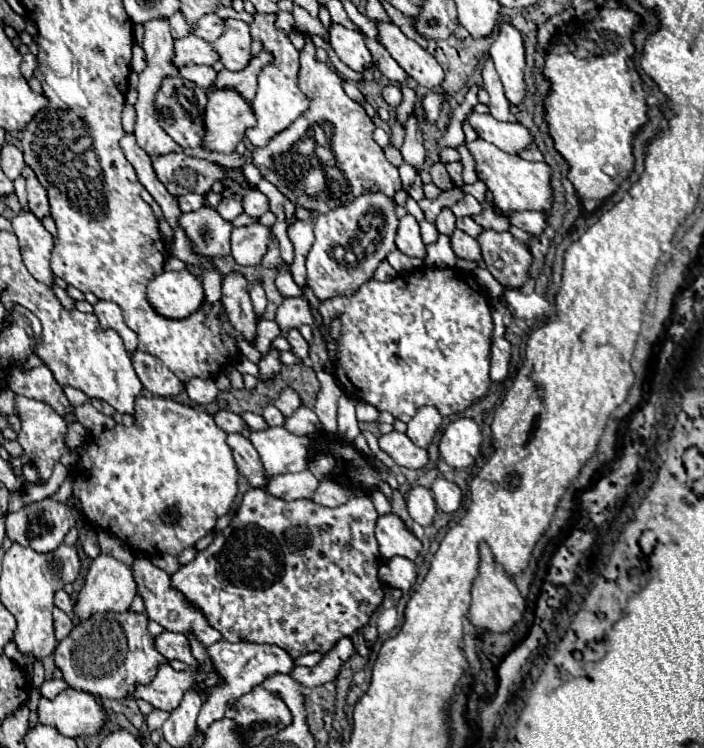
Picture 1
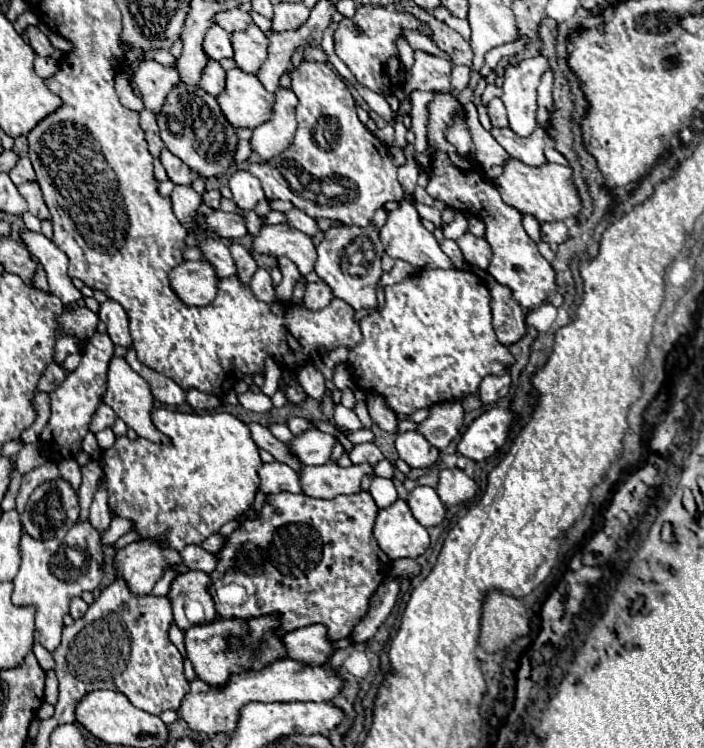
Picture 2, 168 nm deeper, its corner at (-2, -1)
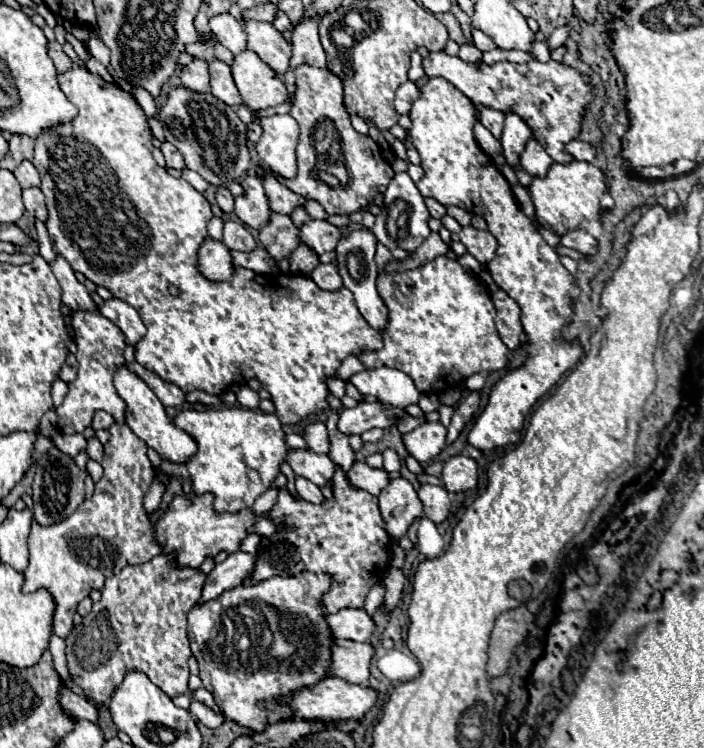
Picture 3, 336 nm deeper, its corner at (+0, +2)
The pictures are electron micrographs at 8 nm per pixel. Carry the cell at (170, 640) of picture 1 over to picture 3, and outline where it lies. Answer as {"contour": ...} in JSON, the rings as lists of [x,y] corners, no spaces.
{"contour":[[[300,572],[300,576],[272,576],[254,586],[226,590],[218,598],[196,604],[188,612],[188,640],[192,654],[200,664],[200,678],[228,720],[250,732],[262,732],[268,724],[284,720],[284,712],[268,712],[268,708],[258,706],[260,702],[272,700],[272,696],[298,692],[300,688],[314,688],[328,676],[334,636],[324,620],[326,612],[322,596],[330,590],[330,584],[332,576],[316,576],[314,572]]]}

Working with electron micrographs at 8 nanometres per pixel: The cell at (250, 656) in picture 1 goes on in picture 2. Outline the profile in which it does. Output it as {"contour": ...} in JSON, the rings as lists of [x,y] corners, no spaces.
{"contour":[[[310,625],[302,627],[298,631],[290,631],[282,637],[284,649],[286,649],[286,659],[294,659],[296,663],[324,663],[328,655],[334,653],[332,641],[326,637],[326,627],[322,625]]]}

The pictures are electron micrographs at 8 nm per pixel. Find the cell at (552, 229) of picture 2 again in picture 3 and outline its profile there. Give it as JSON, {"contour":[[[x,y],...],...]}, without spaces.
{"contour":[[[570,230],[570,232],[562,234],[560,240],[562,240],[564,246],[574,248],[574,250],[578,250],[582,254],[588,254],[588,256],[598,252],[598,240],[590,234],[586,234],[584,230]]]}

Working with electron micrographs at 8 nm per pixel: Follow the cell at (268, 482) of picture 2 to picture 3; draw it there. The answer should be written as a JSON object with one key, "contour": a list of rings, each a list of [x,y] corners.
{"contour":[[[298,476],[296,478],[296,490],[306,502],[312,502],[312,504],[322,504],[324,502],[324,496],[322,496],[320,488],[316,484],[312,484],[308,478]]]}

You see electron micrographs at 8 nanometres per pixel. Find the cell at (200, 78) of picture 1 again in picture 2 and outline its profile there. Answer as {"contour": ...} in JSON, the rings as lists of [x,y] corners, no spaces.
{"contour":[[[210,61],[210,63],[204,67],[198,85],[200,85],[204,91],[208,91],[210,95],[218,97],[218,95],[224,91],[224,77],[226,77],[226,71],[220,67],[220,63]]]}

